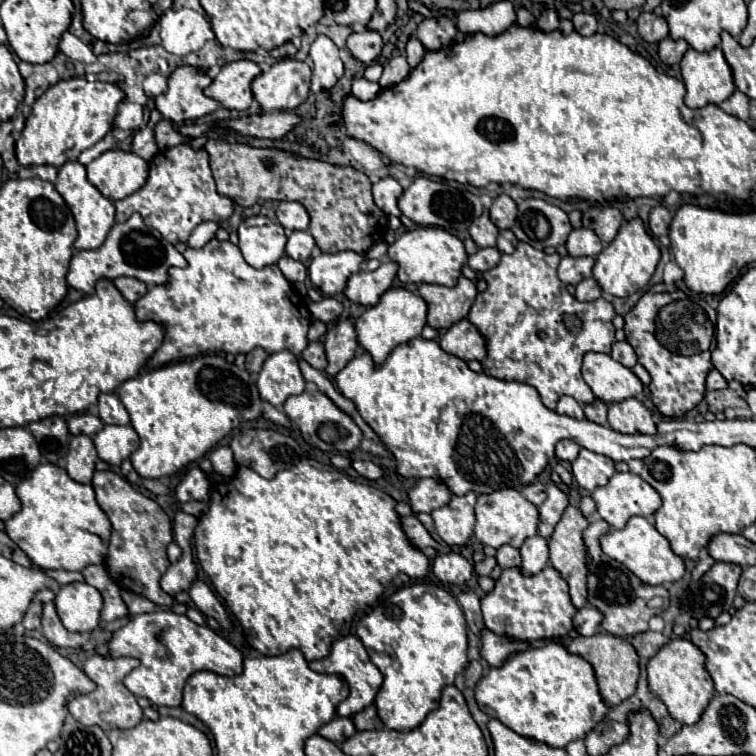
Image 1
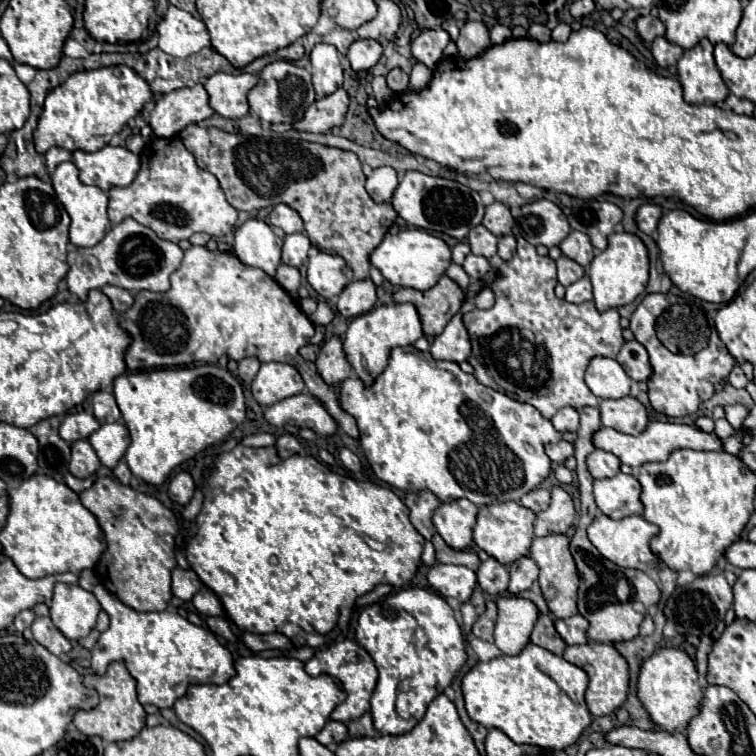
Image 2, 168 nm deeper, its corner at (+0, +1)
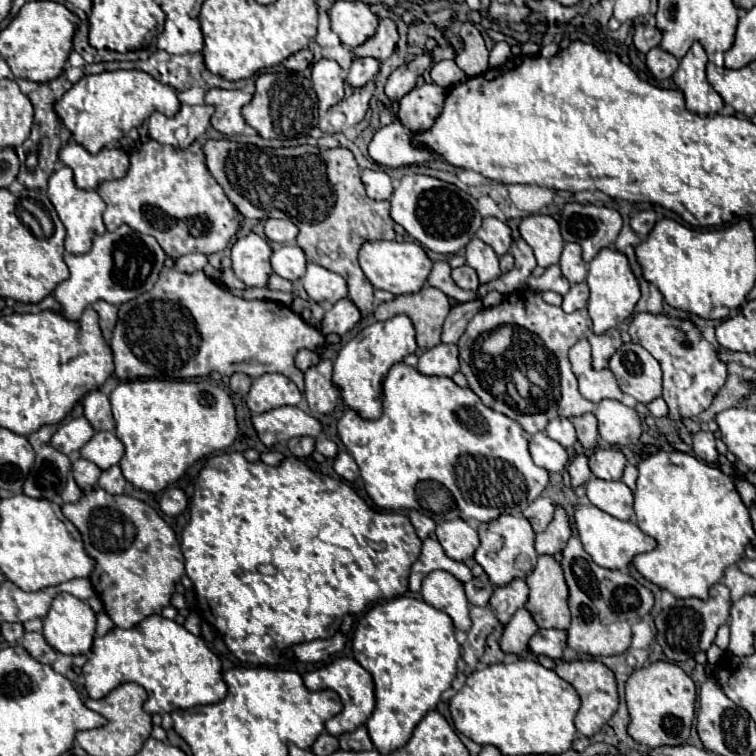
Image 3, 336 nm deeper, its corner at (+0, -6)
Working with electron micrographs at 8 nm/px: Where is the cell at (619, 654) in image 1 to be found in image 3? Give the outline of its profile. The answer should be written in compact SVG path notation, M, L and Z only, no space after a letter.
M578 660L578 662L560 662L556 666L556 674L566 680L568 684L574 686L574 690L578 692L582 706L576 714L576 730L582 736L594 736L616 712L618 708L618 688L616 688L616 680L610 668L606 668L602 662L598 660Z

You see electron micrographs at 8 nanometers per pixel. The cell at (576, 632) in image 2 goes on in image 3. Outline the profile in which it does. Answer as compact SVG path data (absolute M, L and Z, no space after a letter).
M538 630L530 640L528 640L530 652L536 656L548 656L548 658L562 658L562 652L566 650L566 632L560 630Z

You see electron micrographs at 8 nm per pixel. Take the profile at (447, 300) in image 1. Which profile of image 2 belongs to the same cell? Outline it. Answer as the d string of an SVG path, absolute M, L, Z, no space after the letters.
M444 275L432 289L418 291L418 289L406 287L406 289L400 289L394 295L394 299L398 303L402 301L414 303L422 319L424 335L436 337L444 331L446 323L460 313L460 307L464 303L464 289L448 275Z

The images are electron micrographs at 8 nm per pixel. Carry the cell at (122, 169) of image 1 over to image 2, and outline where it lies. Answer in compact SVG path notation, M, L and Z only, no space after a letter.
M106 145L94 153L74 151L72 155L80 169L80 181L84 185L96 185L102 191L130 185L140 171L140 157L126 147Z

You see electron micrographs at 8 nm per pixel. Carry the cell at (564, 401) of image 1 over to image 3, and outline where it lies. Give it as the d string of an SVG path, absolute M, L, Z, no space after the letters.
M554 418L546 426L546 434L560 442L564 448L572 448L576 444L576 430L568 418Z

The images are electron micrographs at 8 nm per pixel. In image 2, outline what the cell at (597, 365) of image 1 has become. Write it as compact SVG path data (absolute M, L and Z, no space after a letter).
M592 357L586 369L586 385L600 399L622 399L630 395L632 379L608 357Z

